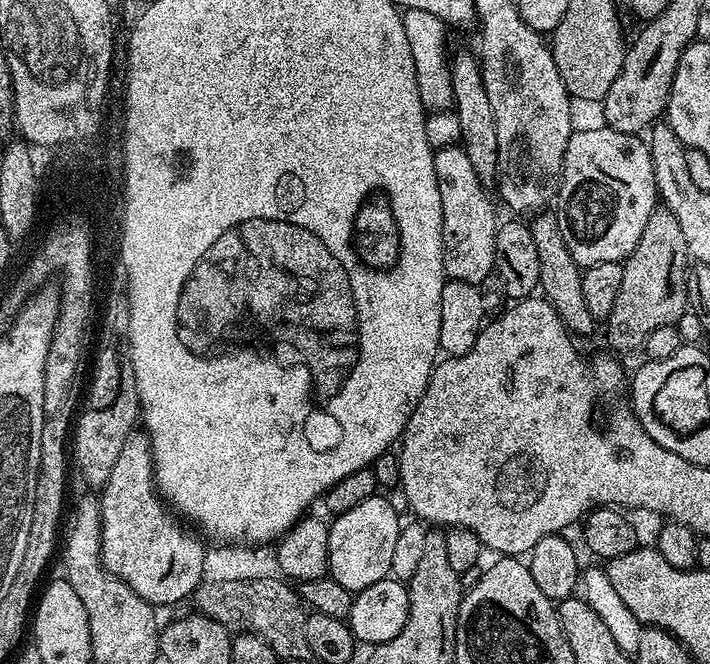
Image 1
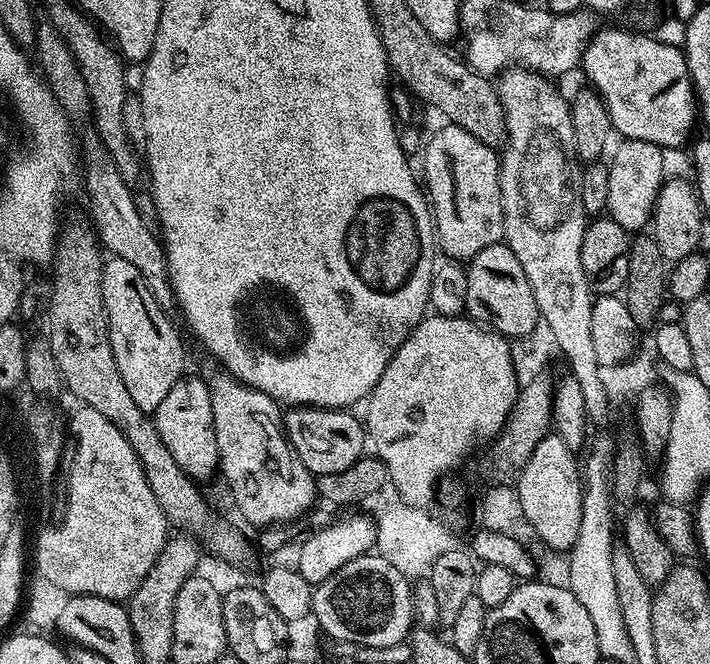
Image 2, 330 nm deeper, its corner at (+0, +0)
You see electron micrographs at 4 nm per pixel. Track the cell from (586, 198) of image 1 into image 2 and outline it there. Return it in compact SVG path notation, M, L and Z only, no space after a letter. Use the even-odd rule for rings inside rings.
M641 140L619 141L620 145L611 153L612 160L608 164L609 170L609 196L607 203L607 215L618 226L622 226L630 234L649 223L652 218L652 209L656 202L656 196L664 185L666 173L664 173L665 149L659 148L654 142L642 142Z

